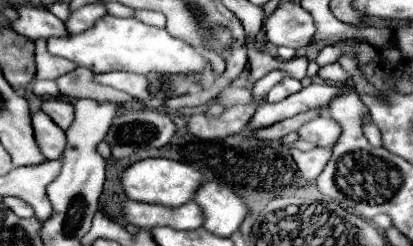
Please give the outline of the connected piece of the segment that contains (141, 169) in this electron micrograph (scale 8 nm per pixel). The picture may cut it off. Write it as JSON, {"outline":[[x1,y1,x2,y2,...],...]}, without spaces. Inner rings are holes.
{"outline":[[148,158,132,164,122,174,122,186,128,198,136,202,146,204,162,204,168,208,178,208,190,200,194,200,196,190,202,186,204,174,198,172,190,164,182,164,178,160,166,160,166,158]]}

